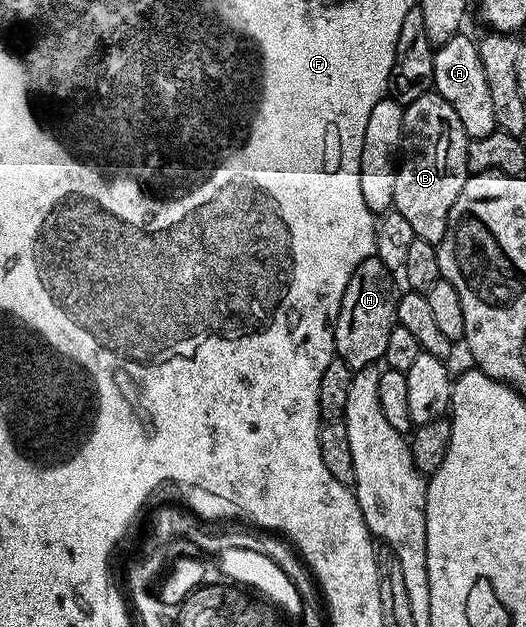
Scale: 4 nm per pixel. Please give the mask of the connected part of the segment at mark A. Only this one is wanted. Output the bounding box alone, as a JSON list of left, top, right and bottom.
[433,35,498,139]

